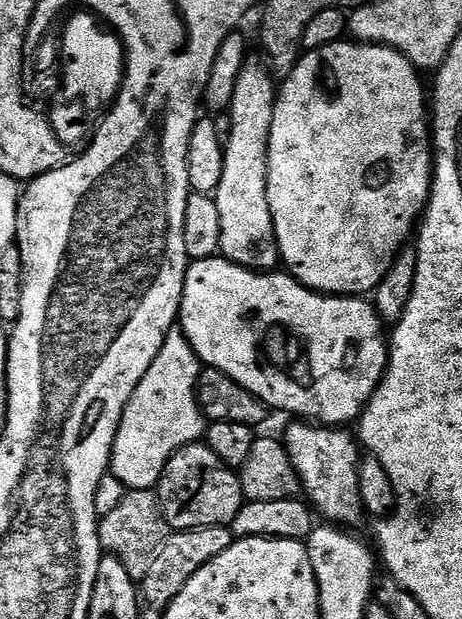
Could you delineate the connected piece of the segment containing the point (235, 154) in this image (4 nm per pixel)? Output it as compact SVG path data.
M255 57L248 58L243 64L241 77L237 77L237 89L229 108L231 139L229 135L225 143L225 169L213 198L221 213L219 249L222 258L248 267L250 271L271 273L281 263L269 205L269 139L273 133L277 79L272 68L264 63L258 63Z

